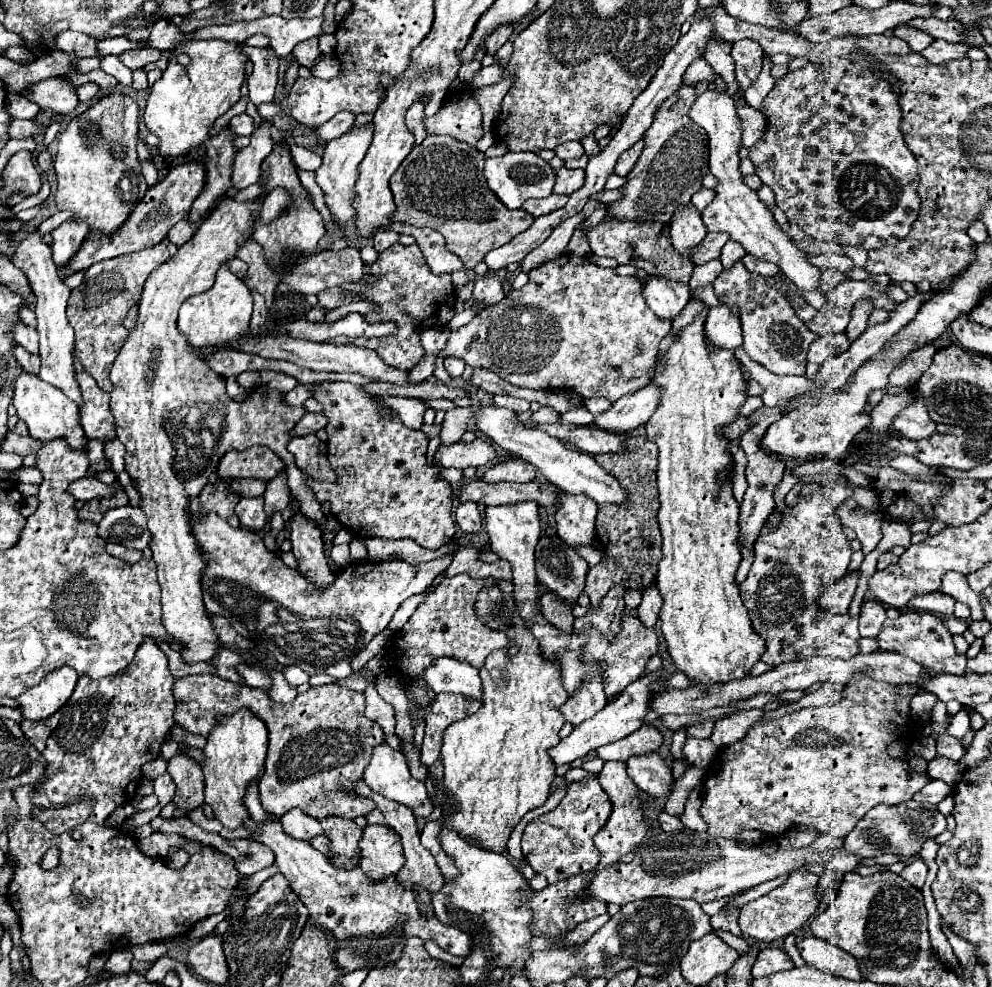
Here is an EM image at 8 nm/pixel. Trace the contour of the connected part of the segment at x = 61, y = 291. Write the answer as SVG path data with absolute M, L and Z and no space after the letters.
M38 233L28 235L26 239L20 241L14 259L12 259L30 279L32 291L36 295L36 319L38 319L38 333L40 333L40 359L42 359L42 379L64 391L68 399L72 399L78 407L82 407L82 393L80 385L76 381L76 371L74 371L74 359L72 359L72 349L74 349L74 329L70 327L66 319L66 301L70 295L70 289L64 285L64 281L58 275L58 267L52 261L50 247L42 241Z

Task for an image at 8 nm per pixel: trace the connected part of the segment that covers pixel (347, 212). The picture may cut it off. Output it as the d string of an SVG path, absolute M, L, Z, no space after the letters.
M366 123L366 125L354 125L350 127L350 131L346 131L346 135L332 139L326 143L324 149L324 161L322 165L316 169L316 183L322 187L324 195L326 195L326 205L330 207L334 221L338 225L338 229L342 231L344 223L348 219L354 217L354 209L352 209L352 199L354 199L354 183L358 179L358 163L364 159L370 143L374 137L374 123Z

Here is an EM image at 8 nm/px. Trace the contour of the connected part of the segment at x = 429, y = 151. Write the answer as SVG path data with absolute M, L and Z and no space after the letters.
M428 135L410 151L390 179L396 201L392 219L438 231L446 239L446 249L462 259L464 269L472 269L490 249L502 247L534 223L528 211L510 211L494 195L484 177L484 159L482 151L464 141L448 135Z

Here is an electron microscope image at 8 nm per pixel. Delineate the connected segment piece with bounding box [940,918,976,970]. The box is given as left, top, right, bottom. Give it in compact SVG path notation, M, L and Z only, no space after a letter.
M942 918L940 919L940 924L942 931L944 931L944 934L948 937L948 941L952 946L952 949L954 949L954 953L958 955L962 968L974 970L976 965L976 961L974 961L974 947L950 931L950 929L946 927L946 924Z

